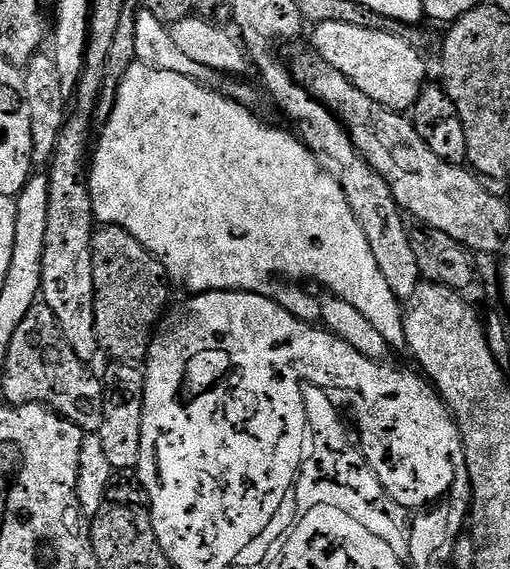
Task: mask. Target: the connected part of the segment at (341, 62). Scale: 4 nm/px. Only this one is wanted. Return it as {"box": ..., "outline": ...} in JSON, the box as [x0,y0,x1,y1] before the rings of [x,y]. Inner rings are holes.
{"box":[310,23,428,111],"outline":[[[321,23],[314,26],[313,32],[315,34],[312,35],[310,44],[315,52],[320,53],[329,63],[333,63],[333,67],[337,67],[337,71],[341,71],[341,75],[345,75],[345,79],[353,83],[353,87],[361,87],[361,91],[365,91],[369,99],[396,111],[407,111],[414,106],[428,80],[427,65],[419,54],[420,50],[410,45],[400,34],[387,33],[384,29],[353,27],[349,23]]]}

